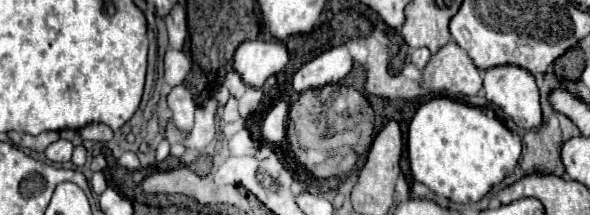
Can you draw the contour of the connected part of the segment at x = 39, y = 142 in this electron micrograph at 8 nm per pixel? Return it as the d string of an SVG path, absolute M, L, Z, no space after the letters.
M44 132L40 136L30 136L30 134L24 134L22 138L22 148L28 148L28 150L34 150L34 152L44 152L48 148L48 144L60 140L58 132Z

